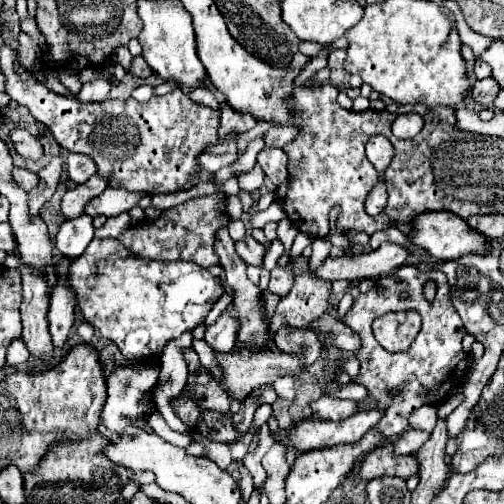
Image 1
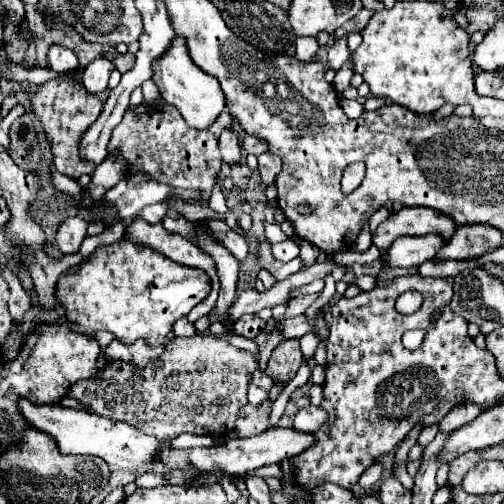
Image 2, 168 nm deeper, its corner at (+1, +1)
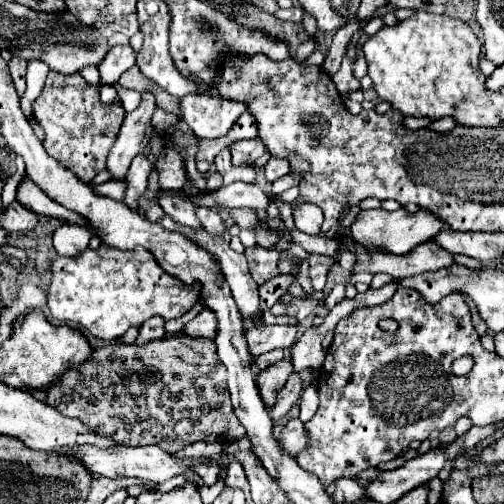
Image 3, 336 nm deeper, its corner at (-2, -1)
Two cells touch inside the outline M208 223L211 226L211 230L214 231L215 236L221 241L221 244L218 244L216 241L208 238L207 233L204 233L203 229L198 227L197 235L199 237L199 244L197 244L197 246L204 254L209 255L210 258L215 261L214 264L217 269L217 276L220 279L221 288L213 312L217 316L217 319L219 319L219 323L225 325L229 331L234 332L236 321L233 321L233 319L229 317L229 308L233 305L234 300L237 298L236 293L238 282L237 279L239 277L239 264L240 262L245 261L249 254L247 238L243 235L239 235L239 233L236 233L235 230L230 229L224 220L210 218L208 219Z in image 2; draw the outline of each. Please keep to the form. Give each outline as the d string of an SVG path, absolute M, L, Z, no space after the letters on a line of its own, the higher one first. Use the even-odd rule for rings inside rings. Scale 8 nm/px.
M210 218L208 223L215 236L221 241L222 246L230 252L230 255L233 255L237 261L245 261L249 254L247 238L230 229L224 220Z
M197 228L199 237L198 248L206 255L213 259L217 269L217 276L220 279L220 291L217 303L214 308L214 314L219 319L219 323L225 325L229 331L234 332L236 321L229 317L229 308L233 305L237 296L237 279L239 277L240 261L234 259L233 255L216 241L208 238L207 233L203 229Z

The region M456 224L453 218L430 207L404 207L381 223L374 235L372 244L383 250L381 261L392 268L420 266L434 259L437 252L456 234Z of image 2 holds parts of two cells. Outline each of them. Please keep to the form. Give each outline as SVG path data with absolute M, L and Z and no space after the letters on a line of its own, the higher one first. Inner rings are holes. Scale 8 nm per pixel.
M404 207L397 213L391 213L390 217L381 223L374 235L372 244L383 252L388 250L393 241L404 236L421 237L424 235L440 235L446 242L456 234L456 224L453 218L441 211L430 207Z
M440 235L404 236L393 241L391 247L383 252L381 261L392 268L420 266L434 259L445 244Z

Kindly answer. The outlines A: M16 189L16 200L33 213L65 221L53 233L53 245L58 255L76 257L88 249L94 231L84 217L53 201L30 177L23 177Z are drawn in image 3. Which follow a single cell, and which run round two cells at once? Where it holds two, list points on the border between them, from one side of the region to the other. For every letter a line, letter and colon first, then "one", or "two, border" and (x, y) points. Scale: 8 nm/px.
A: two, border (65, 223), (79, 224), (89, 228)

